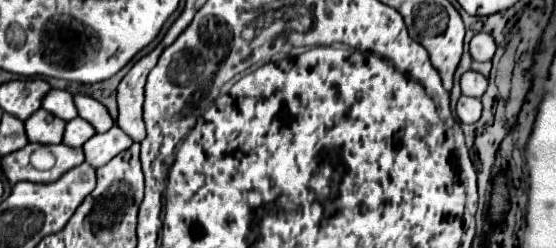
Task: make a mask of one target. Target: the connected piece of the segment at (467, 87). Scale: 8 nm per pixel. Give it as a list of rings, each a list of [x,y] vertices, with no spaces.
[[[472,70],[464,72],[462,78],[460,78],[460,88],[462,88],[462,94],[464,96],[480,98],[486,92],[486,86],[488,86],[486,76],[482,76],[478,72],[472,72]]]

